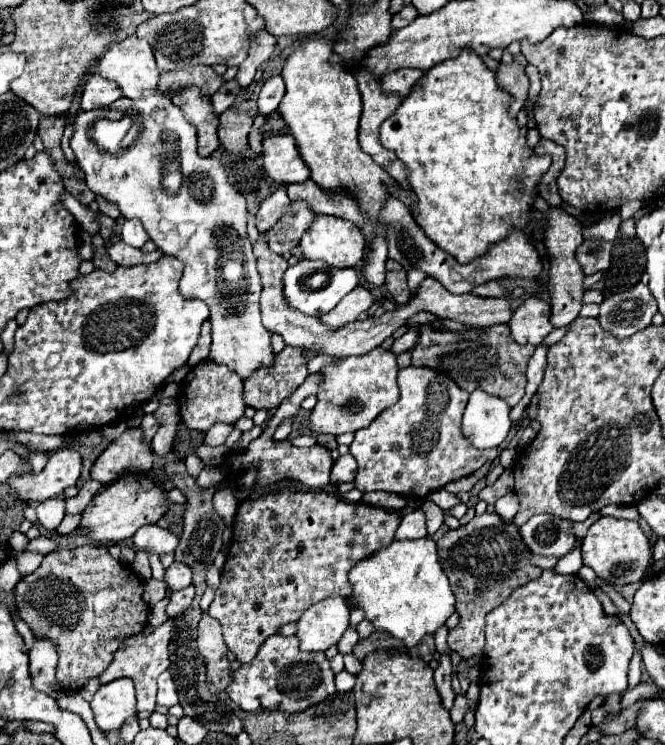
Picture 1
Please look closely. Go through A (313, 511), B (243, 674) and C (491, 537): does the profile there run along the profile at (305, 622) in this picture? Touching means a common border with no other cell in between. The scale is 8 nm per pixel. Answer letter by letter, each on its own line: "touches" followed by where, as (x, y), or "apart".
A: touches (321, 599)
B: touches (305, 650)
C: apart

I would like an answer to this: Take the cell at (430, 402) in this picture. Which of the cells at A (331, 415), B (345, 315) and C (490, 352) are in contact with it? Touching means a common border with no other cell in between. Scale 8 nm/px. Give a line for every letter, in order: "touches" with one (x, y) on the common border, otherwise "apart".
A: touches (389, 406)
B: apart
C: touches (443, 373)

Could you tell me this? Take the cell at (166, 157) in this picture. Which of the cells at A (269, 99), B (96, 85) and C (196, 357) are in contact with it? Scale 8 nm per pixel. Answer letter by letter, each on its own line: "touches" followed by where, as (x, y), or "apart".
A: apart
B: touches (97, 108)
C: touches (211, 338)

